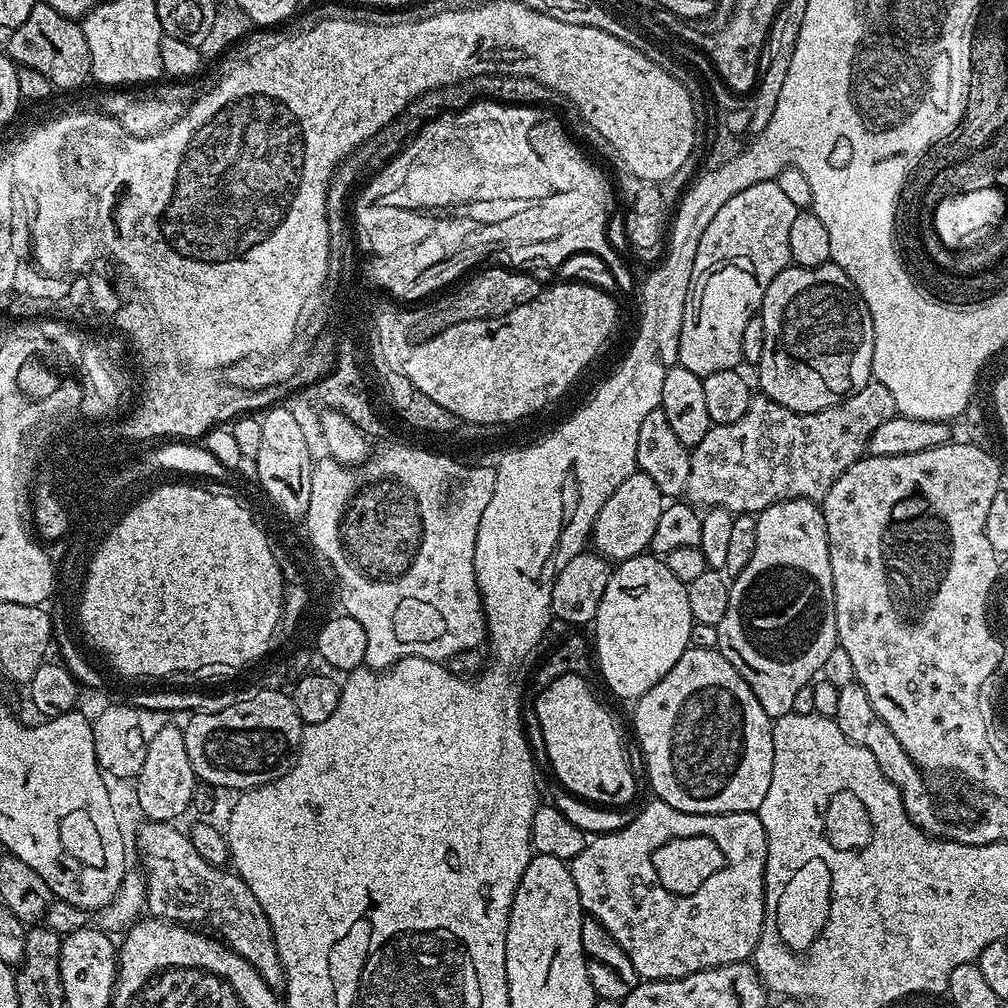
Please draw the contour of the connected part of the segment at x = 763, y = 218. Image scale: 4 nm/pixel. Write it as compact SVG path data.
M775 180L758 182L742 194L734 194L718 214L706 226L706 234L698 242L698 254L694 258L692 281L688 291L688 301L680 322L680 345L678 346L679 367L698 374L701 378L718 374L718 370L739 369L744 355L742 354L742 330L746 322L760 311L760 303L766 294L766 286L783 268L789 267L790 226L794 223L797 209L794 202L776 184Z

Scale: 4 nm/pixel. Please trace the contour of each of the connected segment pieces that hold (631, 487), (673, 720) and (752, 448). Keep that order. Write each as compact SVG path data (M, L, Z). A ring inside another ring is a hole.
M639 470L632 472L630 478L626 478L626 482L622 482L622 486L618 486L618 490L606 498L606 506L598 510L590 537L591 547L609 562L645 555L652 547L654 529L665 507L666 497L653 478Z
M689 646L682 658L674 662L670 674L666 674L662 682L654 682L654 686L635 701L634 708L634 740L644 755L646 780L656 791L653 792L655 799L665 800L683 812L697 812L703 816L721 812L759 813L762 798L766 798L766 790L770 790L774 770L773 717L758 706L758 698L754 698L742 674L726 662L719 648L698 650Z
M870 382L861 392L853 392L842 403L830 406L821 412L795 412L794 410L786 410L786 406L778 406L778 402L774 402L768 396L763 394L753 395L746 414L742 414L742 418L738 418L738 422L713 424L712 429L706 434L706 438L702 438L702 442L698 442L698 446L691 449L692 457L689 462L689 482L686 491L687 499L693 505L699 506L704 510L724 508L733 514L759 514L762 510L766 510L778 502L786 502L787 500L823 501L825 494L830 490L830 486L834 486L834 482L838 482L841 474L850 466L854 466L854 462L861 460L865 453L867 453L868 439L872 437L874 430L878 430L878 426L882 426L882 422L886 422L894 415L897 415L894 394L890 394L890 390L886 390L886 386L875 382Z

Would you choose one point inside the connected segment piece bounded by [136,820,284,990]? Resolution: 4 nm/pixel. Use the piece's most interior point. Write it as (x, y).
(183, 888)

